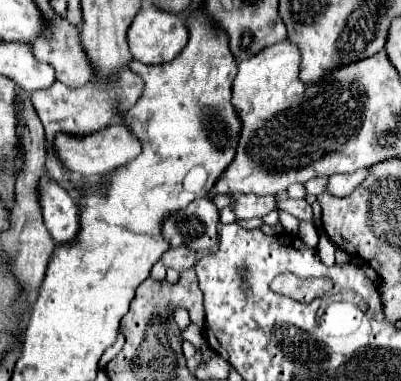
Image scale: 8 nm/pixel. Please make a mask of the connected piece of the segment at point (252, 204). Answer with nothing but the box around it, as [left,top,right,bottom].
[231,195,277,219]

